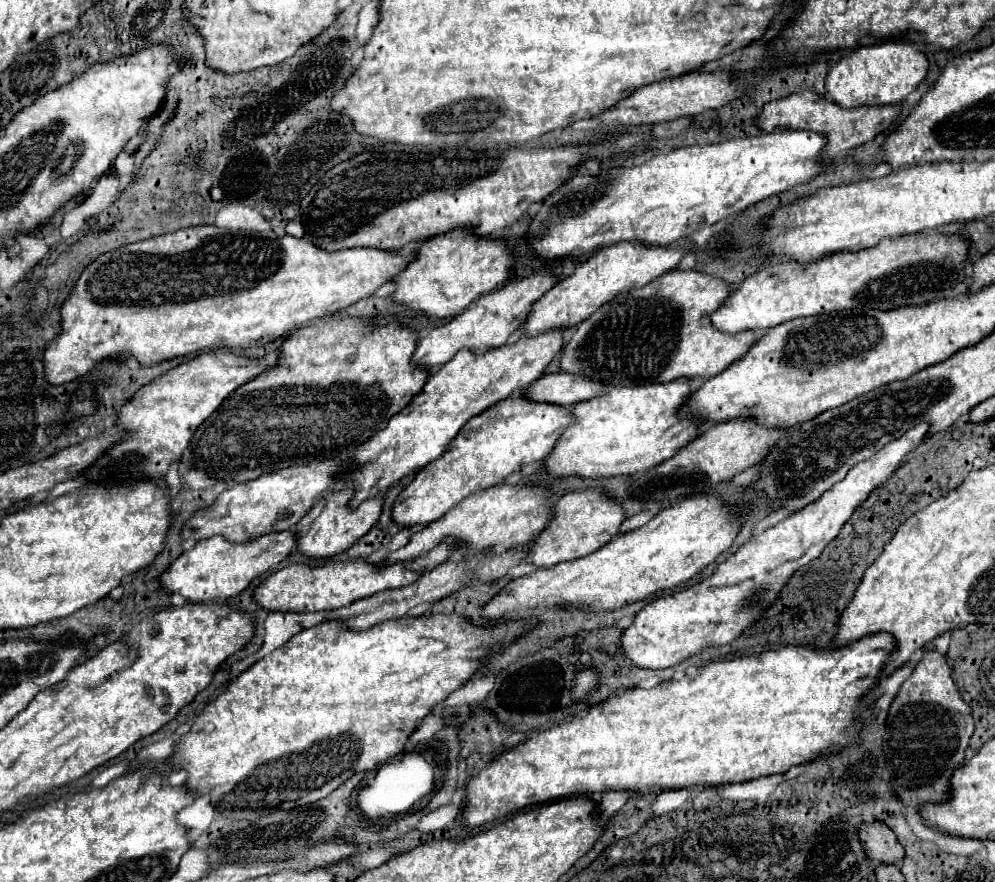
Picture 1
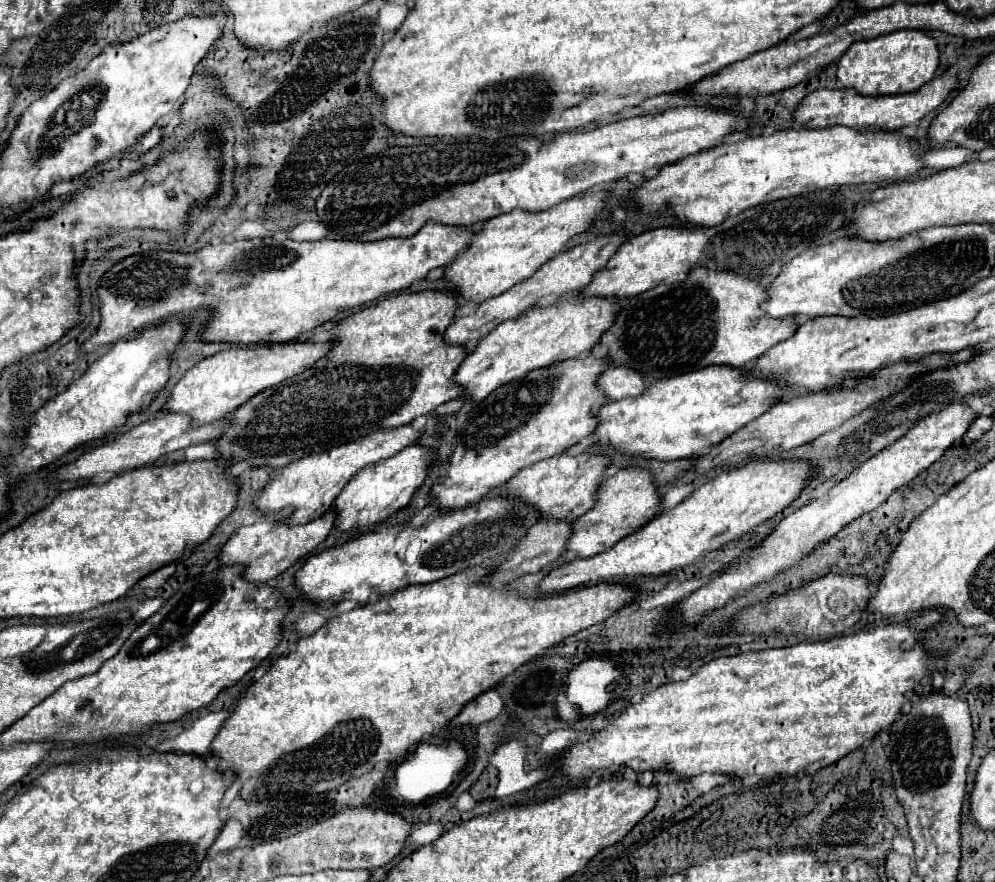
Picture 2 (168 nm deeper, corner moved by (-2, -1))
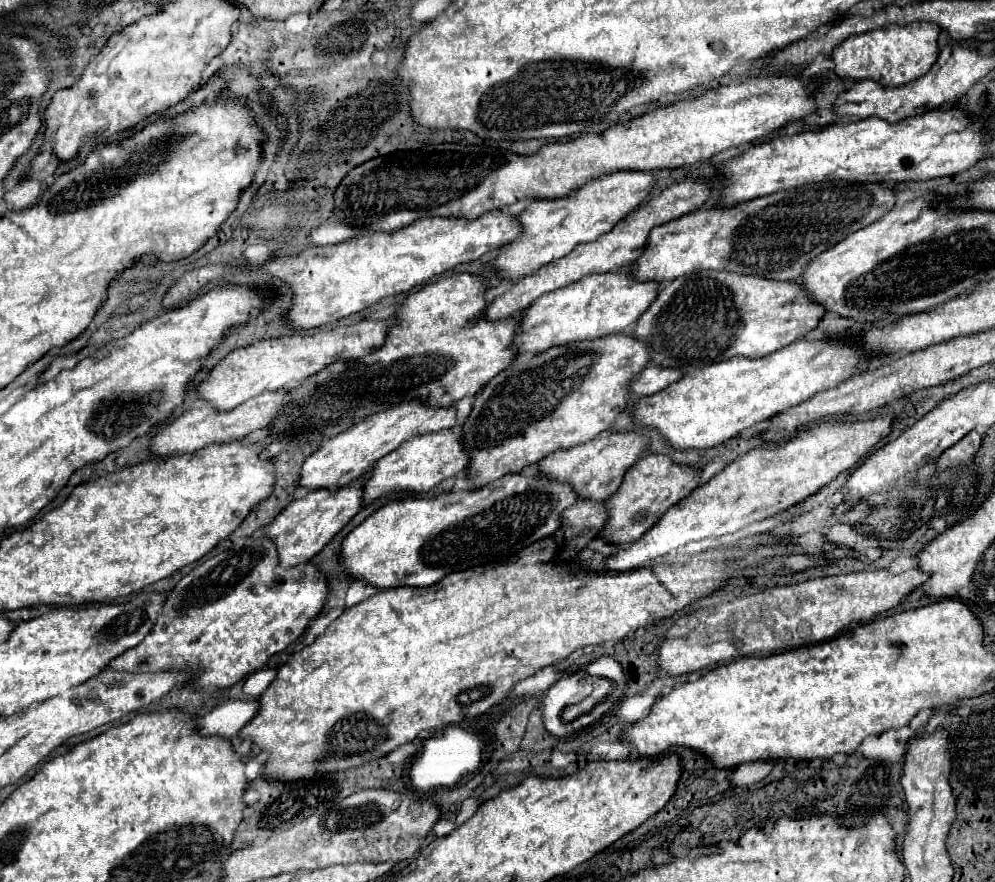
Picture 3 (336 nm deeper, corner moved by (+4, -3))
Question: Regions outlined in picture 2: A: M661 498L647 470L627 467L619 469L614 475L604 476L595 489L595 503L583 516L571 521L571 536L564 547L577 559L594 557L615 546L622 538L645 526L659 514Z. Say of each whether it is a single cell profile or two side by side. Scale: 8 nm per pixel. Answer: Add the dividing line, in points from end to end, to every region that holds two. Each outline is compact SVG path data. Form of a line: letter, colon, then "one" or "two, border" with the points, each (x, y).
A: one

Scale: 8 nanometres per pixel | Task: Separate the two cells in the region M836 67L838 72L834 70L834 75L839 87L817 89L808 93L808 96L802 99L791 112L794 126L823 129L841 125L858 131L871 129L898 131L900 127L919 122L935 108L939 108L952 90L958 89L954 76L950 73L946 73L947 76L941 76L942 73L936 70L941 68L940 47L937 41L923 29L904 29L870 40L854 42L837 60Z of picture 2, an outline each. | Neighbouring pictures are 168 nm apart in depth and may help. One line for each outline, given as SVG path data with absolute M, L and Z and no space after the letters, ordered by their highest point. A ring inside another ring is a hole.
M904 29L851 44L835 64L834 75L841 89L851 89L863 97L909 94L925 86L939 74L940 47L923 29Z
M946 73L935 75L925 86L921 86L915 92L909 94L895 94L887 97L863 97L852 92L851 89L817 89L808 93L806 98L794 107L791 112L791 120L794 126L808 129L823 129L841 125L854 130L879 129L883 131L898 131L900 127L916 124L927 114L945 102L952 90L958 89L958 83L954 76Z

